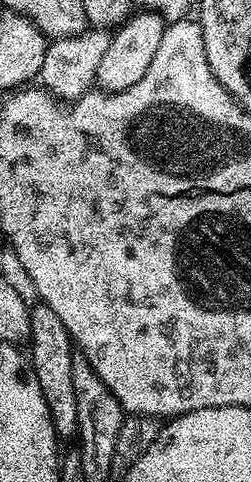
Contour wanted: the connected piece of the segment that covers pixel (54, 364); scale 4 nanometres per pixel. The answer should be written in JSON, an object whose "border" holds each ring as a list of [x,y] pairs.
{"border":[[[36,303],[30,306],[29,319],[29,364],[37,375],[37,383],[41,383],[41,395],[45,395],[45,407],[49,407],[49,415],[53,421],[55,434],[61,439],[74,438],[78,434],[77,398],[73,392],[73,361],[77,350],[71,343],[69,331],[65,331],[65,323],[61,323],[53,311],[53,307]]]}

